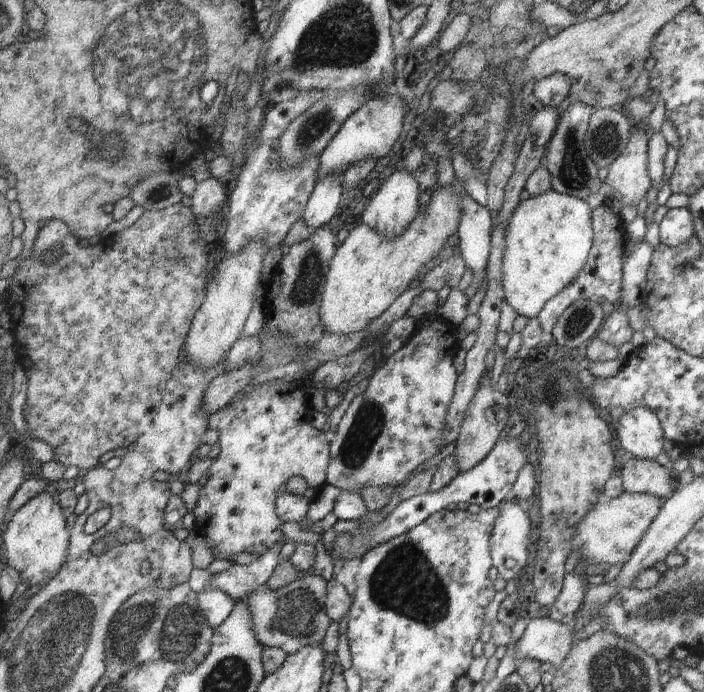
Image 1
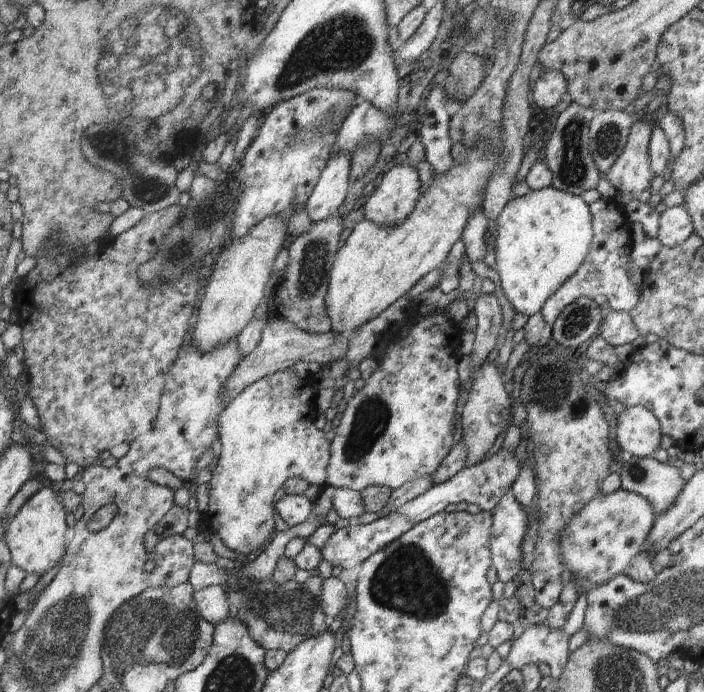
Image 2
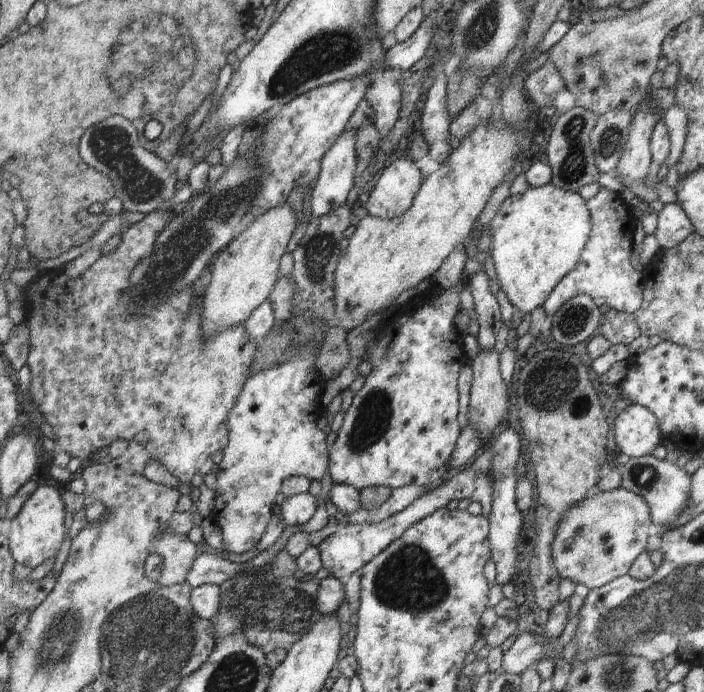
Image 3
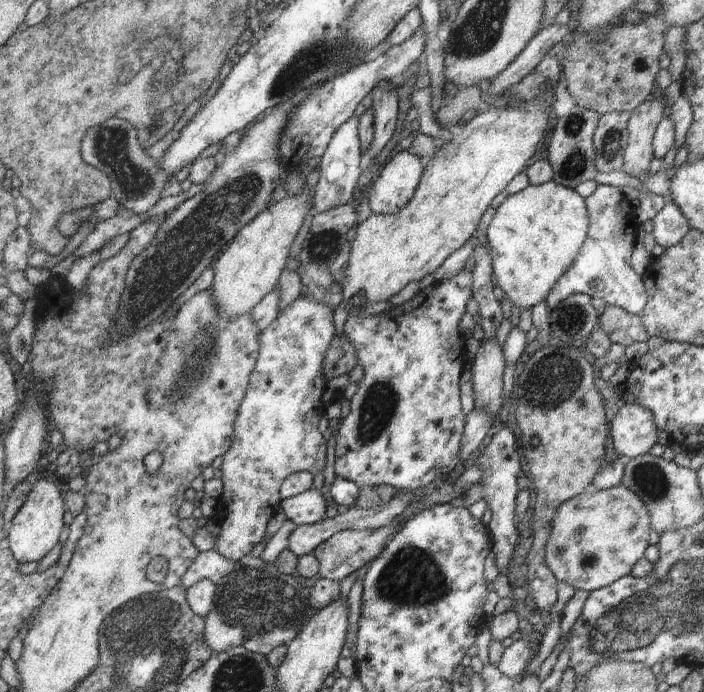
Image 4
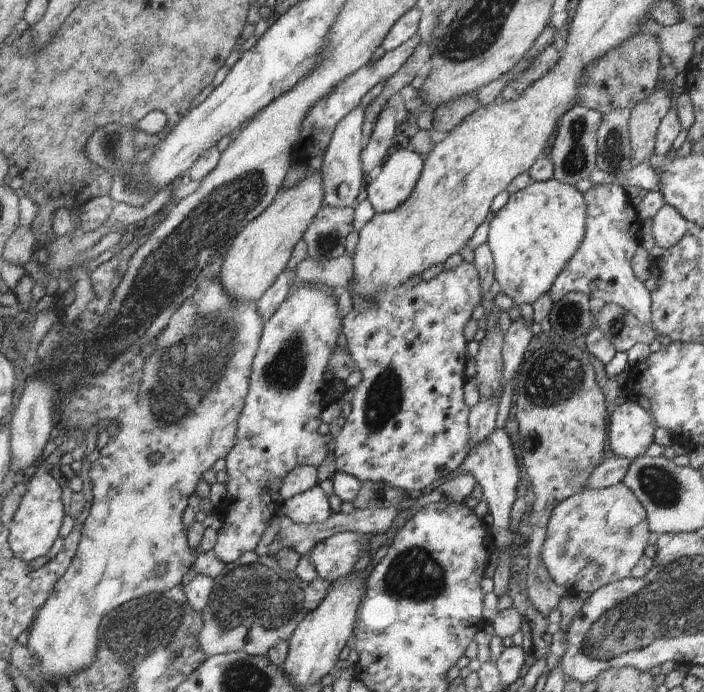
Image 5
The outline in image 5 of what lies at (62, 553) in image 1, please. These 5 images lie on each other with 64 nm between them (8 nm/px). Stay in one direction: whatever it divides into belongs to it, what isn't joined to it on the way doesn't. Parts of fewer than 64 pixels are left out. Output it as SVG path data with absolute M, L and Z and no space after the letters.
M39 464L36 472L25 484L27 491L20 501L20 506L14 518L8 524L9 545L18 560L30 563L36 558L44 556L58 538L58 532L64 520L64 506L62 505L62 488L50 474L47 466Z

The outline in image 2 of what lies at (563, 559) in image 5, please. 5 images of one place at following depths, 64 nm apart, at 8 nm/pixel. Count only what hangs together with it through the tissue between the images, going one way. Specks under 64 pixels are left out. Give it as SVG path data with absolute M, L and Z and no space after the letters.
M622 488L612 494L601 494L594 500L590 500L560 532L560 540L557 542L560 558L574 579L582 578L582 580L588 580L592 587L599 587L602 582L608 582L613 576L626 574L632 559L644 549L643 544L648 538L655 518L656 512L652 504L640 494L625 491Z

